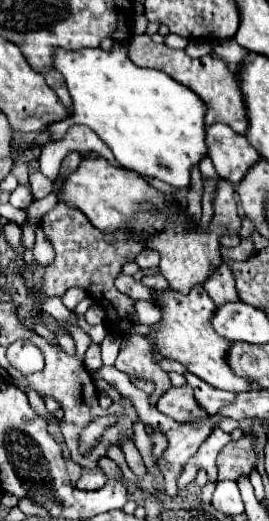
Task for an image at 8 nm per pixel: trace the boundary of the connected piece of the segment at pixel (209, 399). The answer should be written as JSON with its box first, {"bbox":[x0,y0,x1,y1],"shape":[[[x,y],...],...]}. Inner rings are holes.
{"bbox":[184,372,236,416],"shape":[[[186,372],[184,374],[186,382],[190,384],[196,384],[194,386],[194,396],[196,396],[196,402],[198,406],[208,414],[208,416],[216,416],[218,410],[222,406],[228,406],[234,402],[236,394],[234,392],[228,392],[228,390],[218,390],[218,388],[212,388],[208,382],[204,382],[202,378]]]}

